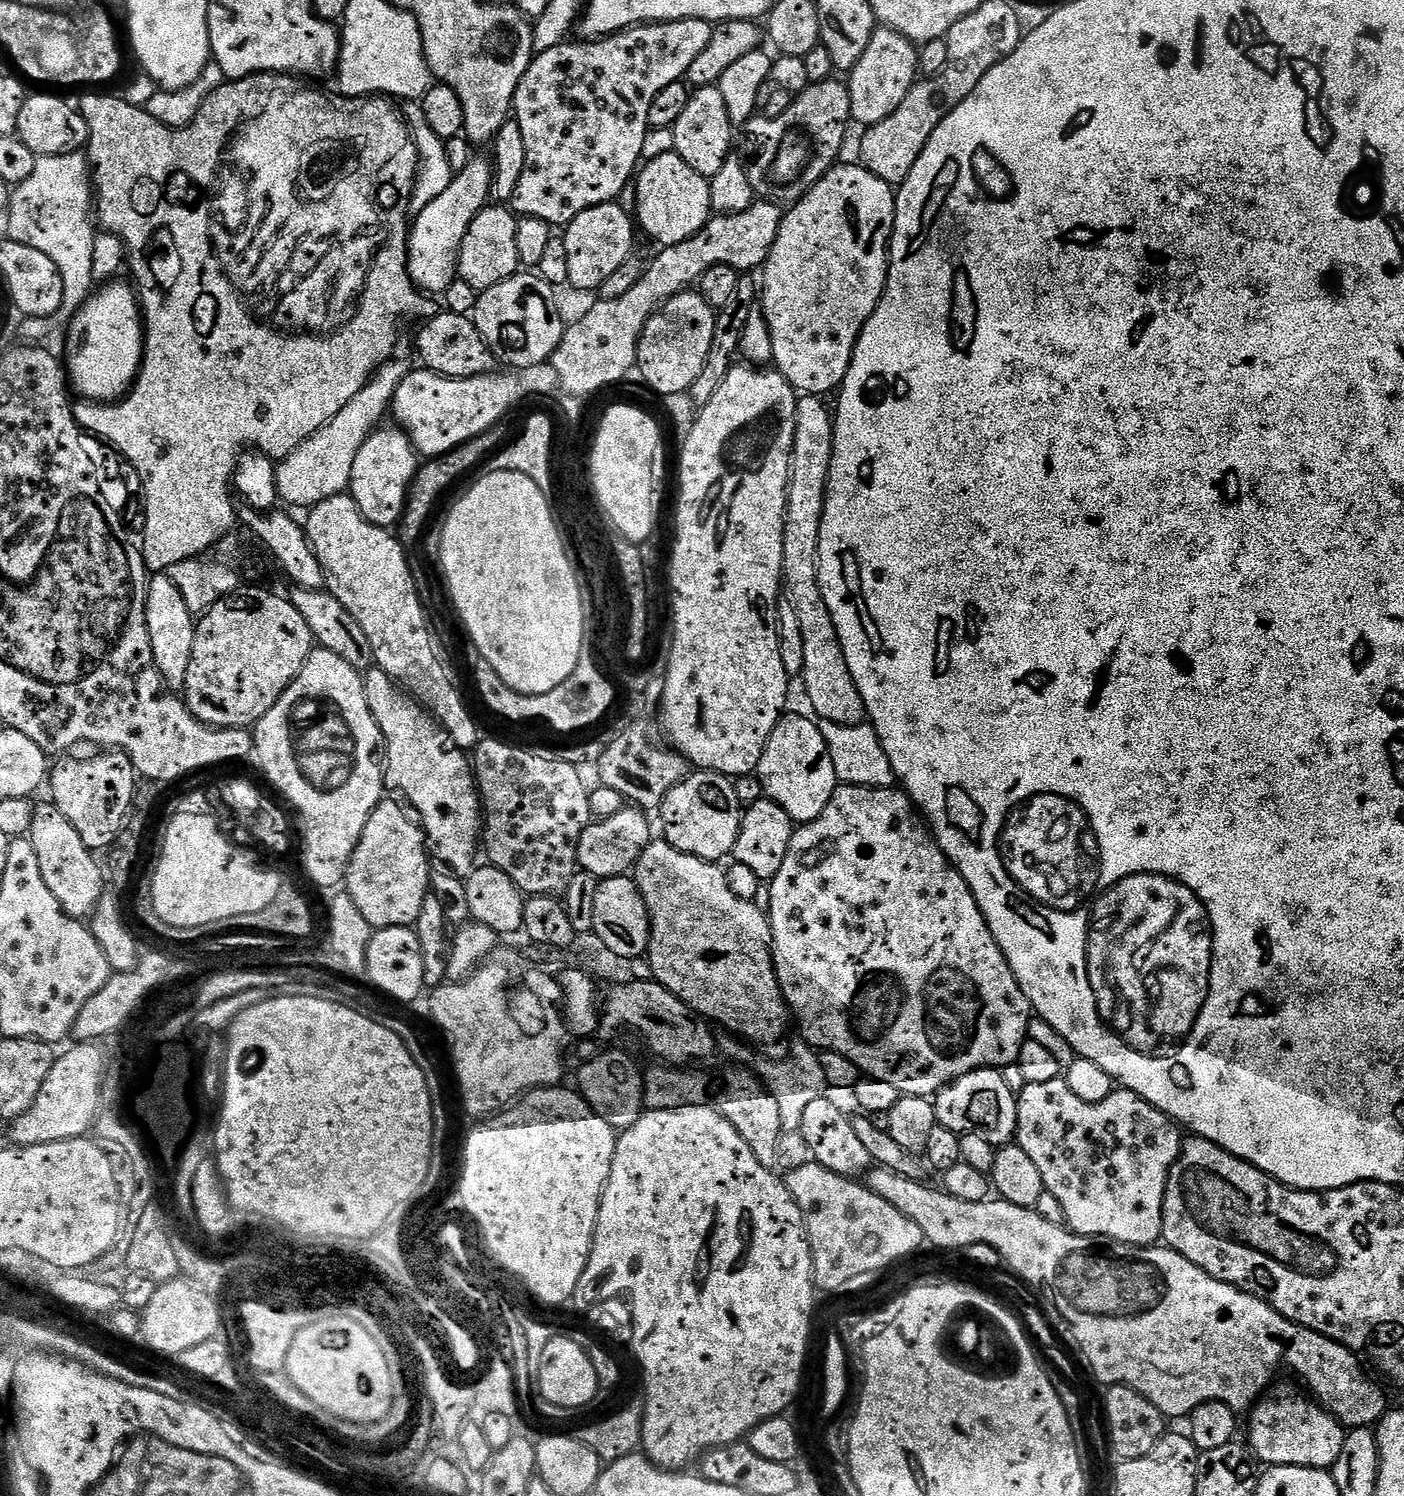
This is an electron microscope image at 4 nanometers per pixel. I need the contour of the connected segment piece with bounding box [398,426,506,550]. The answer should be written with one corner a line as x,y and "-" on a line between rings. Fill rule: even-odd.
503,427
488,428
482,434
470,438
464,444
459,444
454,450
450,450
441,456
425,459
416,469
416,476
412,479
412,485
408,487
408,499
404,501
404,515
400,517
398,525
398,539
405,549
412,547
420,540
436,503
467,474
471,468
476,468
480,463
487,461
505,443

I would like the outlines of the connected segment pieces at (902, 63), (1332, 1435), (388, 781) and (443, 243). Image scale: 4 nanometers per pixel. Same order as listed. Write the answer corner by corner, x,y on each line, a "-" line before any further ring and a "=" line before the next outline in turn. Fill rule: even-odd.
877,27
876,33
870,38
870,46
866,46
866,54
858,58
852,67
846,83
850,90
850,106
852,120
855,123
871,126
882,122
882,118
890,118
898,106
902,106
902,98
910,94
913,84
918,79
916,67
920,60
916,57
917,45
907,40
892,28
=
1296,1392
1272,1395
1257,1400
1247,1417
1246,1443
1252,1449
1252,1455
1264,1466
1289,1464
1299,1468
1330,1470
1334,1462
1338,1462
1338,1454
1342,1454
1342,1442
1346,1435
1344,1425
1307,1395
1299,1396
=
375,666
363,673
364,689
370,710
380,727
383,747
386,749
384,783
389,789
397,788
403,799
416,807
415,815
426,833
427,839
436,843
439,859
444,860
457,873
467,878
476,871
476,855
482,845
482,801
474,775
473,765
466,757
465,749
450,738
435,716
429,714
405,689
390,678
381,668
=
473,158
461,172
453,175
450,186
430,206
415,213
408,234
408,269
410,278
424,294
442,294
458,278
458,258
462,238
470,230
470,222
478,218
483,208
489,207
494,168
480,158

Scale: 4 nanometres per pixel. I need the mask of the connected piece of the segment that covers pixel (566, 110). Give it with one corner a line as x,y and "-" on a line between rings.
694,18
666,20
635,28
623,28
622,31
616,32
612,36
602,36
598,40
585,39
580,42
584,44
563,42
545,52
535,53
526,74
522,74
522,82
518,82
518,90
512,103
514,119
522,130
522,142
526,142
526,166
522,170
522,178
518,178
518,186
514,190
510,201
510,207
517,217
533,216
539,220
545,220
547,224
553,226
559,226
559,224
560,226
566,226
578,214
582,214
582,210
590,210
599,204
613,203
617,199
616,195
627,184
629,187
630,181
641,163
640,155
644,152
643,144
647,142
648,135
650,135
648,115
650,114
650,106
654,103
654,98
658,98
658,93
661,90
666,90
666,86
679,84
687,77
690,65
694,63
694,58
698,58
698,54
702,54
702,50
706,50
712,30
713,25
707,20
695,20

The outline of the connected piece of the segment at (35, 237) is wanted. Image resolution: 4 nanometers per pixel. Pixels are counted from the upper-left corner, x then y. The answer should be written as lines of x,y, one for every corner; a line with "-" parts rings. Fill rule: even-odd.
78,151
57,156
37,156
34,174
30,174
26,182
17,184
11,189
6,207
8,207
7,239
26,246
34,246
34,250
42,250
42,254
46,254
50,262
58,266
64,287
64,301
60,312
64,314
79,312
84,301
93,295
92,280
97,279
94,270
94,242
98,235
98,228
94,223
94,180
90,175
87,155
83,151

